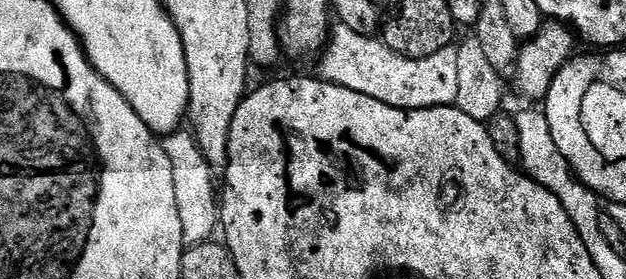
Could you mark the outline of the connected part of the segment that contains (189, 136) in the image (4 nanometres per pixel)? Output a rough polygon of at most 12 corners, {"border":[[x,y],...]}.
{"border":[[196,137],[162,142],[174,169],[185,244],[209,242],[220,221],[218,183]]}

